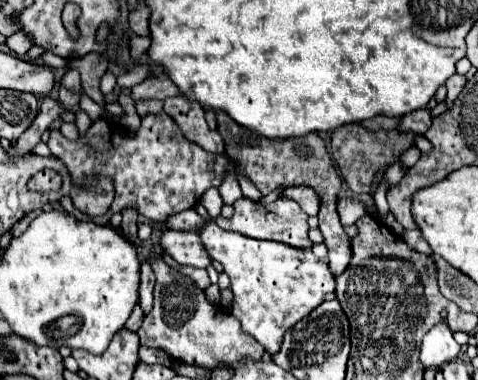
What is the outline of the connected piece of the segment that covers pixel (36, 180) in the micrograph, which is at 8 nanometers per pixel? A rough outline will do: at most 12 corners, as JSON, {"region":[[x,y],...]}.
{"region":[[51,169],[38,172],[28,182],[32,191],[59,190],[61,176]]}

